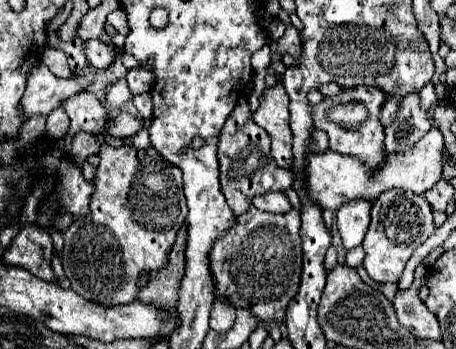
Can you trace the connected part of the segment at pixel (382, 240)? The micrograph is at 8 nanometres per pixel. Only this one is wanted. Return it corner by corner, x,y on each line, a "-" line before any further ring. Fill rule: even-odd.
388,190
384,192
374,204
372,204
372,222
366,232
366,238
362,242
362,248
366,252
364,268
368,276
374,282
386,284
386,282
398,282
402,276
402,270
414,250
430,236
434,234
434,222
432,222
432,208
430,204
412,192
402,190

